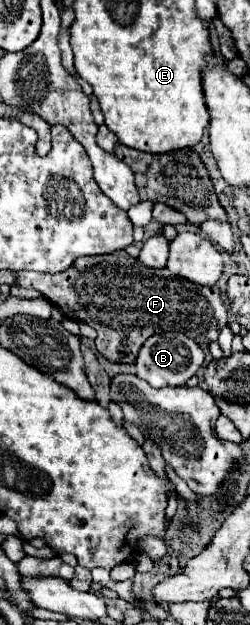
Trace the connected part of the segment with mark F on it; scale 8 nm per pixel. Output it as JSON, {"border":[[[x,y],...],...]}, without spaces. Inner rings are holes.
{"border":[[[117,250],[105,256],[85,256],[77,258],[71,268],[59,274],[48,274],[22,270],[16,273],[17,286],[39,290],[51,304],[55,304],[67,318],[87,322],[95,328],[99,336],[99,354],[103,354],[109,362],[131,364],[135,362],[143,342],[159,332],[183,332],[193,338],[197,344],[215,342],[221,328],[227,324],[227,308],[221,298],[221,290],[217,286],[199,286],[185,278],[173,276],[167,268],[155,270],[143,266],[137,258],[131,258],[125,250]]]}

